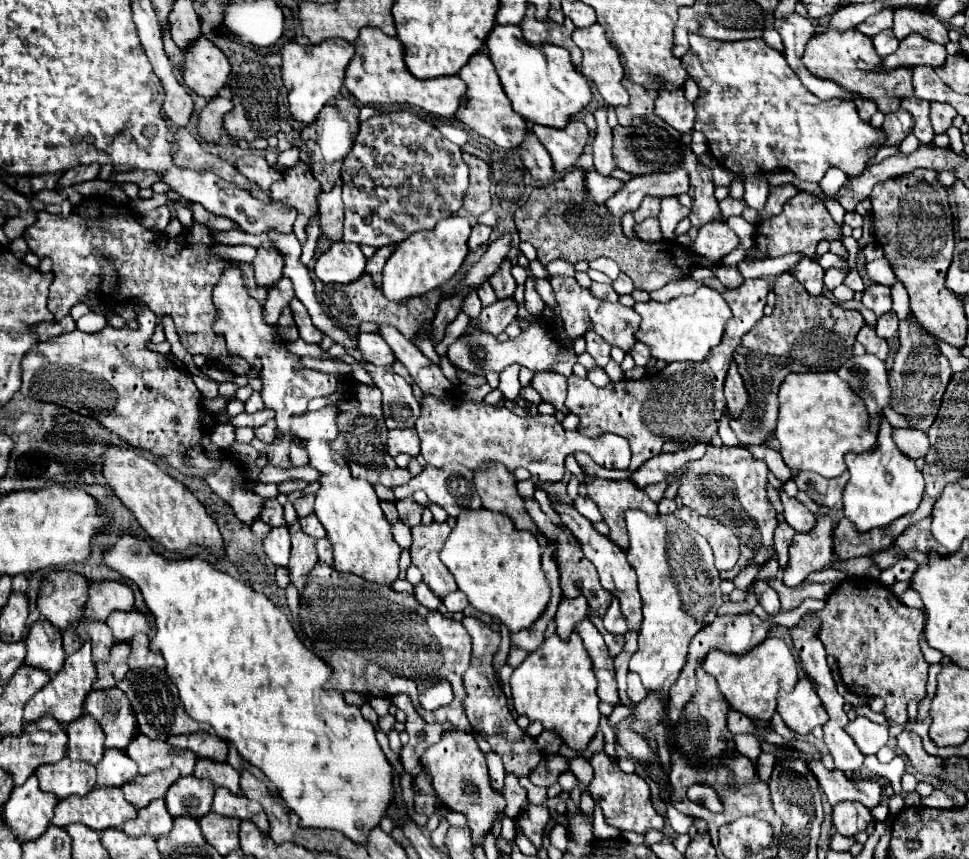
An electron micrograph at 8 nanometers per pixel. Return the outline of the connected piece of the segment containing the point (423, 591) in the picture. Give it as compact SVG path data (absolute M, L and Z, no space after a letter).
M425 582L415 586L415 598L417 598L419 604L423 604L423 606L427 606L431 610L439 610L439 606L441 606L441 600L427 588Z

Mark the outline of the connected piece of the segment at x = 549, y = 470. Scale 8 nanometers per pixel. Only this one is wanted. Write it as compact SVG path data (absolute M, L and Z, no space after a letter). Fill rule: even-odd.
M429 394L423 396L421 402L421 420L417 420L417 434L421 438L421 452L425 460L431 466L447 466L449 462L461 462L465 464L471 472L477 472L483 462L499 462L511 472L521 466L531 472L531 476L539 482L559 482L563 480L565 474L565 458L575 452L587 452L599 466L603 468L617 468L617 470L627 470L629 460L631 460L631 450L629 442L621 436L599 436L599 438L585 438L577 430L569 432L561 426L561 422L555 416L517 416L515 412L507 410L505 406L495 408L485 402L465 402L465 400L437 400Z

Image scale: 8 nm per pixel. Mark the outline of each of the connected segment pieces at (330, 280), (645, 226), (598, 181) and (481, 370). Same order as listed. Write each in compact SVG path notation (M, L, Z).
M335 242L319 256L315 274L325 284L349 284L365 272L365 256L357 244Z
M647 218L647 220L639 222L639 224L635 224L635 234L643 242L661 242L663 240L657 218Z
M591 170L587 174L585 186L587 186L587 192L585 192L587 198L591 198L593 202L607 202L623 186L623 182L611 176L601 176L599 172Z
M537 318L518 337L505 342L499 341L495 336L483 334L483 332L475 332L473 336L461 336L457 342L453 342L447 348L447 358L457 370L469 372L469 374L479 374L479 376L485 376L487 372L503 372L511 364L525 366L521 367L519 372L519 381L523 388L531 384L533 372L541 372L541 370L549 368L549 360L553 360L553 356L557 356L557 348L561 348L561 346L549 336L547 328Z

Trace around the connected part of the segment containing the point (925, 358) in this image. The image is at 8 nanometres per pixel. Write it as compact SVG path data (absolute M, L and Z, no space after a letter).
M899 322L899 350L895 354L893 368L889 370L891 408L909 420L909 428L927 432L939 412L941 398L951 380L951 366L947 358L935 348L935 336L929 336L921 326L913 322Z

